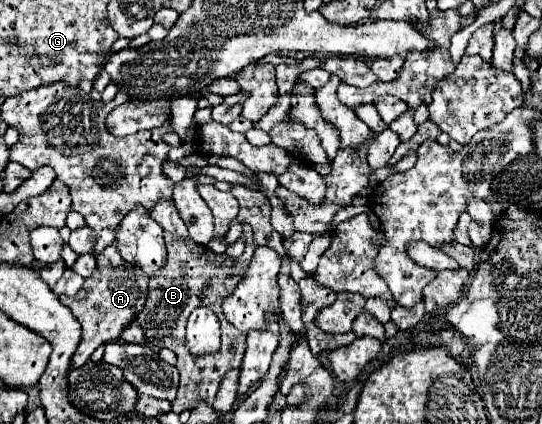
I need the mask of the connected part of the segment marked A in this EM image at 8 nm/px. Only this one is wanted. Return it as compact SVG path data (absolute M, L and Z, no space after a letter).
M110 244L96 256L96 272L84 280L84 286L74 296L60 296L60 302L68 306L74 318L82 324L82 340L74 354L74 368L86 364L92 352L108 342L120 340L120 334L136 320L144 308L148 292L148 278L138 268L126 264L116 250L116 244Z

